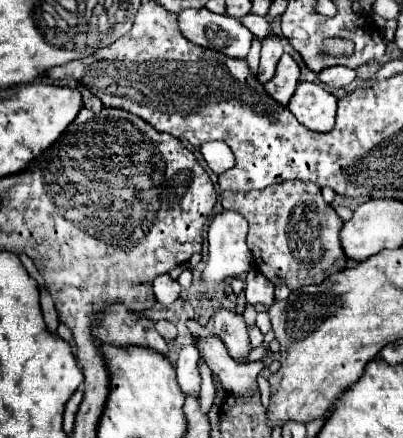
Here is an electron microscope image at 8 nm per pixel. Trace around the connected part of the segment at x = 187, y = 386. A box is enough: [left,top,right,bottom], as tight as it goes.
[175,343,201,397]

